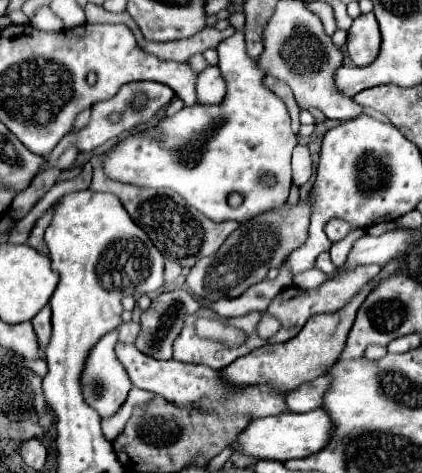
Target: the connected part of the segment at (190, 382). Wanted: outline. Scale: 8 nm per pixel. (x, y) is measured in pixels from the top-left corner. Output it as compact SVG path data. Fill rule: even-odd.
M124 343L116 345L116 357L124 365L134 387L158 393L164 399L168 399L176 405L182 405L182 407L186 407L186 405L188 407L200 407L206 411L216 411L218 415L250 413L254 419L266 417L266 415L278 415L278 413L286 411L282 393L274 393L272 389L266 389L264 385L260 385L256 389L254 387L236 389L236 393L234 393L234 389L224 387L224 383L218 377L218 371L212 371L204 365L188 365L188 363L174 361L174 359L158 361L158 359L152 359L152 357L140 353L134 345L124 345Z

